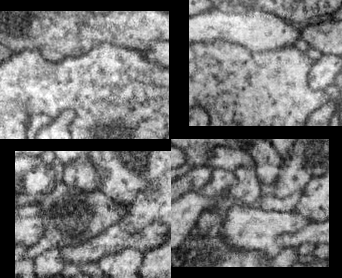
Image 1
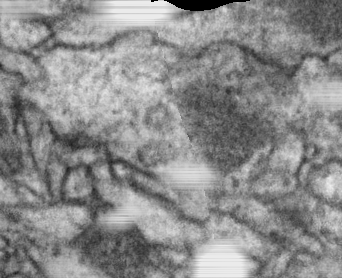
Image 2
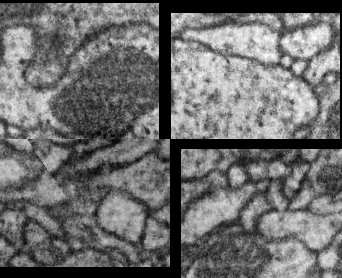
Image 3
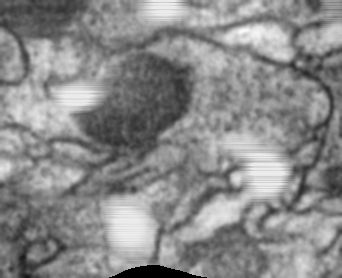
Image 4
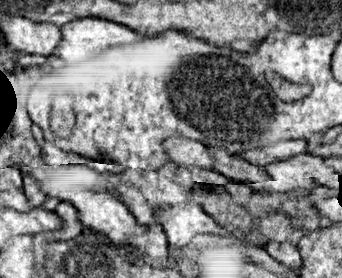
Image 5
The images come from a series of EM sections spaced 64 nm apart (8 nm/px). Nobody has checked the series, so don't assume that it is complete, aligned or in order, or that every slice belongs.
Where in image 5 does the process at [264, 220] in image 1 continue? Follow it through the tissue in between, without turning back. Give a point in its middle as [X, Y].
[3, 223]

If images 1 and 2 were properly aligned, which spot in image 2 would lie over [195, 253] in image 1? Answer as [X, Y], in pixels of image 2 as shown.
[129, 250]

